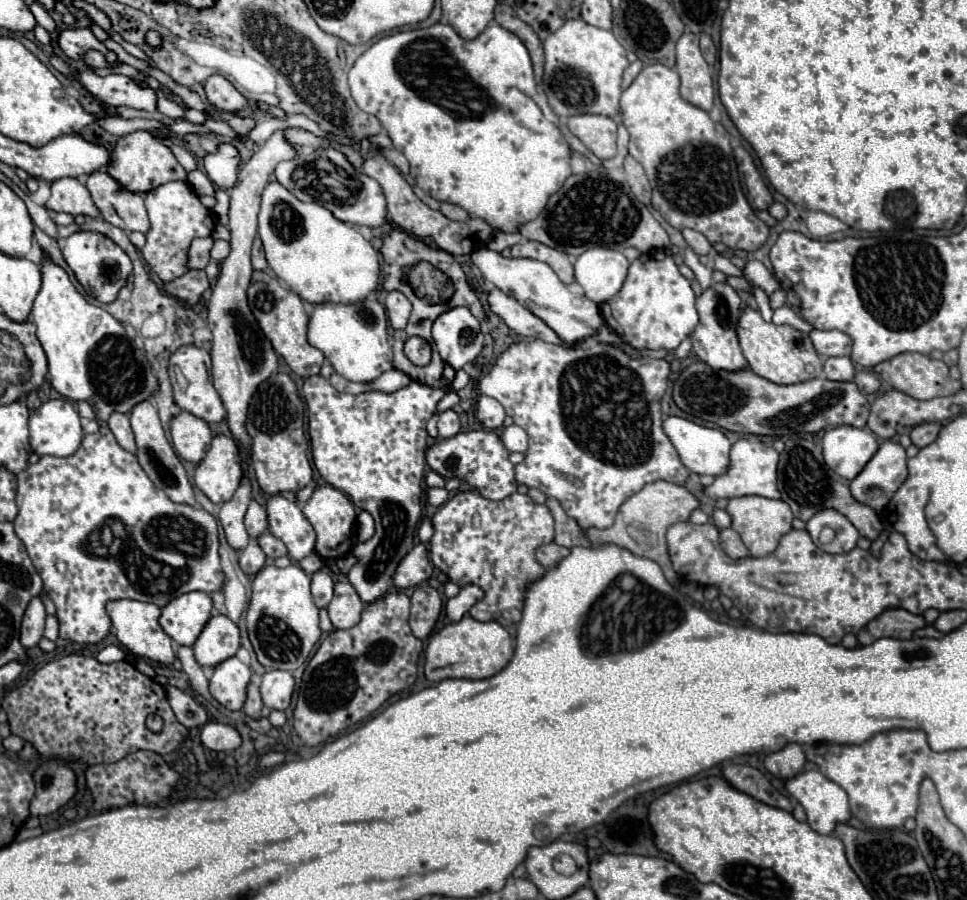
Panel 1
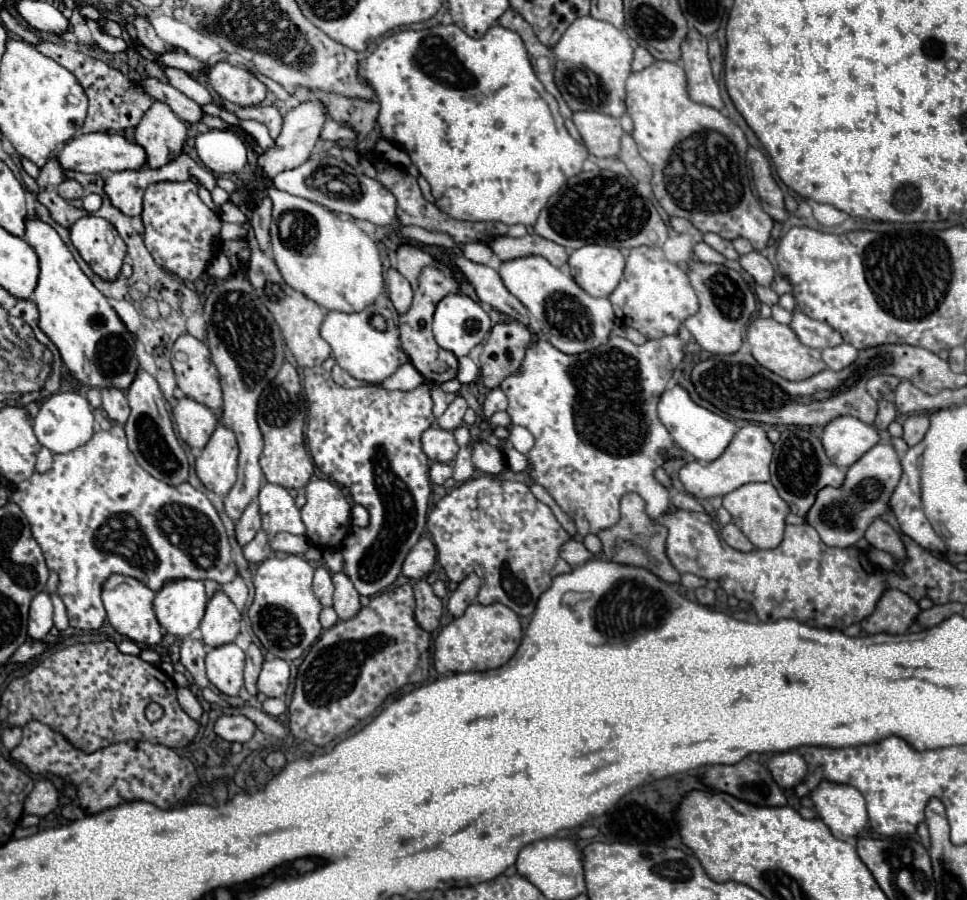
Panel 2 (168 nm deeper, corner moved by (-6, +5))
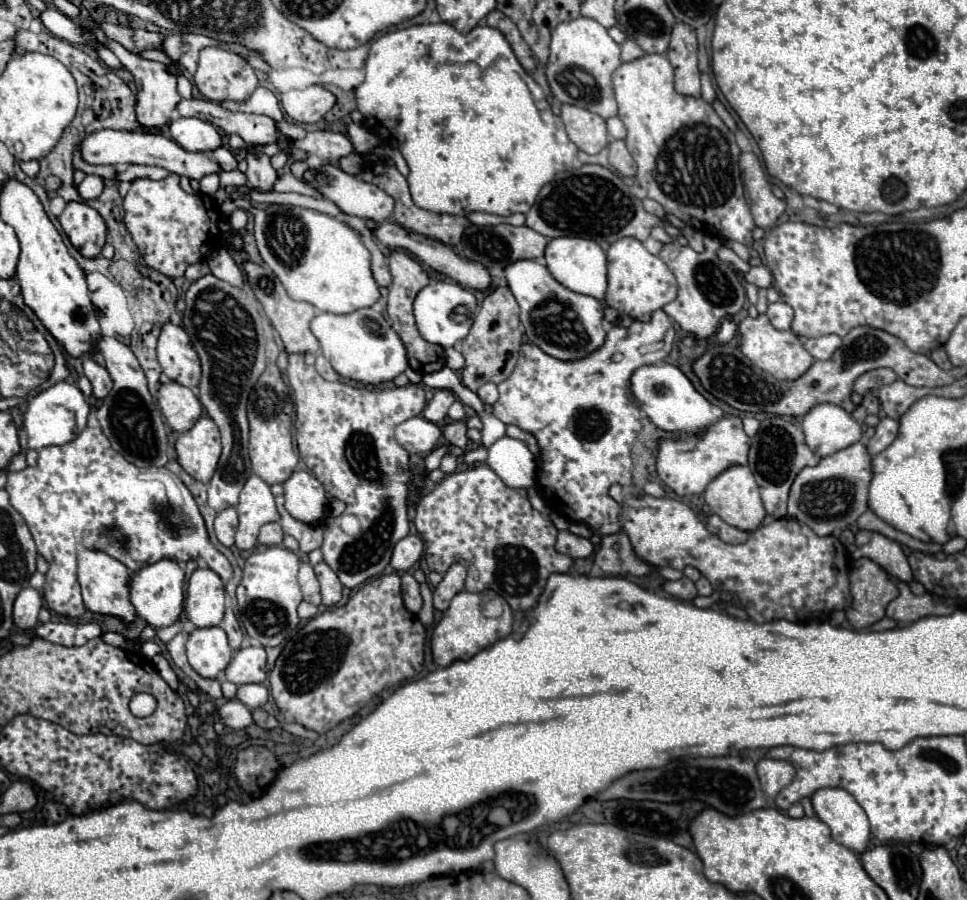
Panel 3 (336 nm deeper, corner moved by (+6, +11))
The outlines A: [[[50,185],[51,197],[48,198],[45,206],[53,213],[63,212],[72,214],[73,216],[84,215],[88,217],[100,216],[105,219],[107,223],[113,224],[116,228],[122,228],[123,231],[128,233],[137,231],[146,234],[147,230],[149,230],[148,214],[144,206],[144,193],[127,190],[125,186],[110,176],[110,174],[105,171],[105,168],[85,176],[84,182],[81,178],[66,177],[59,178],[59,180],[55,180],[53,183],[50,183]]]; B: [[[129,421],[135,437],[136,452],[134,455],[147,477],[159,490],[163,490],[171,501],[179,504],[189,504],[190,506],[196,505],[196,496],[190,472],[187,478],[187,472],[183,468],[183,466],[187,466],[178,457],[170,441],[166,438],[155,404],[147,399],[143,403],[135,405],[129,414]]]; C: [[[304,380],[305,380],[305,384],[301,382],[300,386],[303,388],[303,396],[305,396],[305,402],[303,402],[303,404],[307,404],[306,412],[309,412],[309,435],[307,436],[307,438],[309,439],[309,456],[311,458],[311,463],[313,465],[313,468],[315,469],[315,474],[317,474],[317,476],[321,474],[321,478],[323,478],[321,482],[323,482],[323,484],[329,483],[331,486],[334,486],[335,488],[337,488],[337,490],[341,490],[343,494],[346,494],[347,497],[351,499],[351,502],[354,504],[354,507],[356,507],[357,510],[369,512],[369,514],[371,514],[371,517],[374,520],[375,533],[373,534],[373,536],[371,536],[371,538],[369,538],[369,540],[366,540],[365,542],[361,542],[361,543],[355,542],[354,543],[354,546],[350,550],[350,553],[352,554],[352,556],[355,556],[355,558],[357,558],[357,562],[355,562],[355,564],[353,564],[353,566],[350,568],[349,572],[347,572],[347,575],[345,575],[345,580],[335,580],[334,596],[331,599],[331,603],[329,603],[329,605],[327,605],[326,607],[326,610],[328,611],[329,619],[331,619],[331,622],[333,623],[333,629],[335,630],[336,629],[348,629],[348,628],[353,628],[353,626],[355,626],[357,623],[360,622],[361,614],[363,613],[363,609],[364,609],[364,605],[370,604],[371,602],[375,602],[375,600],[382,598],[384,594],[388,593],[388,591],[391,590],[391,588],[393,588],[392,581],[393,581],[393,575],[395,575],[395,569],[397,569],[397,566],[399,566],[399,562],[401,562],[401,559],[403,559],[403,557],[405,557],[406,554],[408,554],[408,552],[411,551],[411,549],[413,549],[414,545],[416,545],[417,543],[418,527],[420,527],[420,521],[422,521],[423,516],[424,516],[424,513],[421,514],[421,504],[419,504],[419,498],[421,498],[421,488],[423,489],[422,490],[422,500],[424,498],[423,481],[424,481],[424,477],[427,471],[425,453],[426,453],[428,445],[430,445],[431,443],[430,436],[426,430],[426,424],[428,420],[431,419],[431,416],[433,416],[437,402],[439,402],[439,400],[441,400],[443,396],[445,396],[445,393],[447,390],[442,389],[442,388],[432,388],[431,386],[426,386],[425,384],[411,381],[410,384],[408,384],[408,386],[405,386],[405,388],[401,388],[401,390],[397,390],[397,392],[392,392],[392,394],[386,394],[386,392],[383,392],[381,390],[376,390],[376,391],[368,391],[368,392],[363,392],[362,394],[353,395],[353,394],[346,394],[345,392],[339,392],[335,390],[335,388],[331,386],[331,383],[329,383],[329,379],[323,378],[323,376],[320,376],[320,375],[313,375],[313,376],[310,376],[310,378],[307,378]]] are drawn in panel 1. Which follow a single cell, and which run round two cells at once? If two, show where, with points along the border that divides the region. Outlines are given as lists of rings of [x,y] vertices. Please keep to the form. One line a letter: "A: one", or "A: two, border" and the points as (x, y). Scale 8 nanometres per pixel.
A: two, border (84, 181), (91, 198), (99, 215)
B: one
C: two, border (345, 580), (355, 592), (364, 604)

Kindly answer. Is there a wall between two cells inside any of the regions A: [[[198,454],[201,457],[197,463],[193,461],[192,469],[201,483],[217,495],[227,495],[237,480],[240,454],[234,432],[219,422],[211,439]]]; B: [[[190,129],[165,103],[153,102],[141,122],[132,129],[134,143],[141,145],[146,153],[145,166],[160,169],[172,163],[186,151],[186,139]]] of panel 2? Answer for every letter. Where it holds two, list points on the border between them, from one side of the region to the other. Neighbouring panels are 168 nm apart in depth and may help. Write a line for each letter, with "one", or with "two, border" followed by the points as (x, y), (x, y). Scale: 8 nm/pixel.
A: one
B: one

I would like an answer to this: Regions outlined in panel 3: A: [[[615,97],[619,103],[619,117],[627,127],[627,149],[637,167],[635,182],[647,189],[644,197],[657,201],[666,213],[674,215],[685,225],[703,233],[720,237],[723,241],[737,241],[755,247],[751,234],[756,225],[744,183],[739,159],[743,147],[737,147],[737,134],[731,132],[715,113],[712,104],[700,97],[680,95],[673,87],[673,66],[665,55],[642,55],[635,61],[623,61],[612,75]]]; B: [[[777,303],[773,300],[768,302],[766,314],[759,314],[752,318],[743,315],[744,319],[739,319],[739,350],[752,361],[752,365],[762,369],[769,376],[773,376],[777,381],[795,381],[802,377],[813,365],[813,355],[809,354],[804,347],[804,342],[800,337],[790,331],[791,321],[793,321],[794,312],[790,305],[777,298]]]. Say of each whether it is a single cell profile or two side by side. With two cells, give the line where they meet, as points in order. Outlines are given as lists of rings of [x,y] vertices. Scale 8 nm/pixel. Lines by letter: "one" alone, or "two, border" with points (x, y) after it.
A: one
B: two, border (766, 314), (776, 328), (789, 330)

